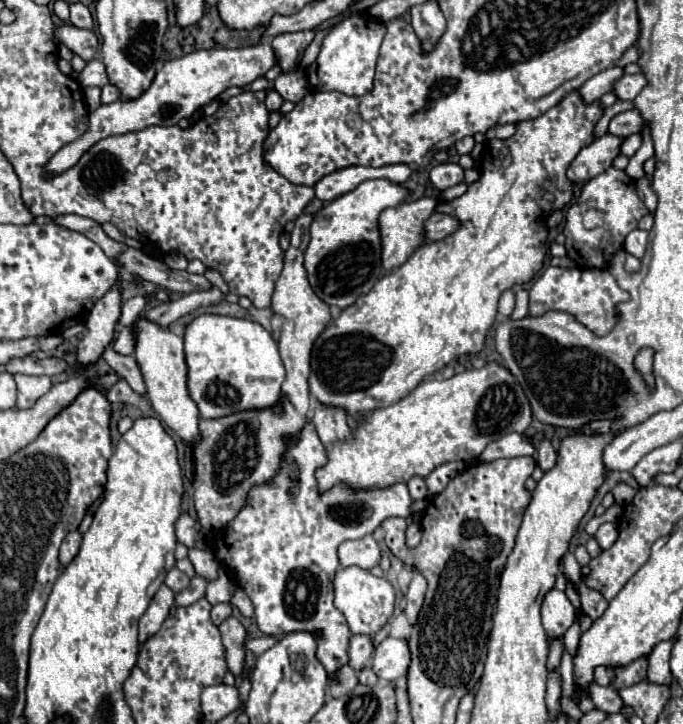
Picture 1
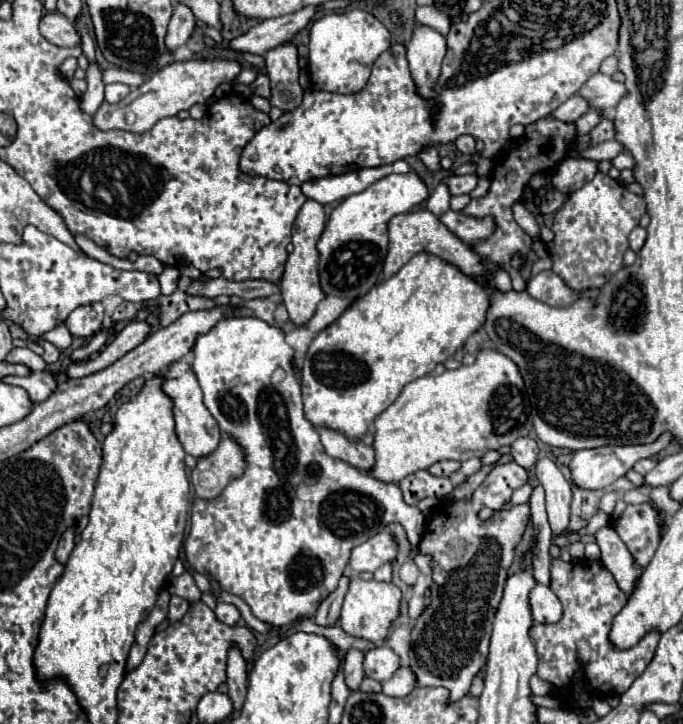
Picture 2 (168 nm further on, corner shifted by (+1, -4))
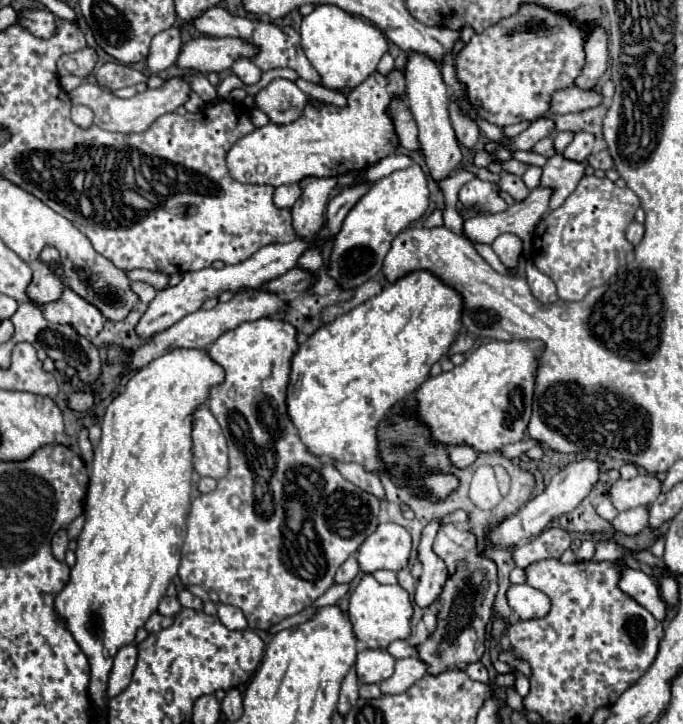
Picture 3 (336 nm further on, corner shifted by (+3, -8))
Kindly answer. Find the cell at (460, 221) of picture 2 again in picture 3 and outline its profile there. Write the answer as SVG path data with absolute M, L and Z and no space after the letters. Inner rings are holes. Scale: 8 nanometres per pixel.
M538 187L534 191L530 191L530 195L508 207L502 213L484 213L484 215L476 215L464 221L464 235L472 241L472 243L492 243L498 235L502 233L514 233L522 239L524 243L524 251L530 253L532 249L532 233L536 223L542 219L542 215L548 211L548 199L550 199L552 191Z

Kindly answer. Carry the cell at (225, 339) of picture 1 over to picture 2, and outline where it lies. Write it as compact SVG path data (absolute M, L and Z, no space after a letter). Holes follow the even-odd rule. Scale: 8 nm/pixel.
M234 315L220 319L208 333L198 335L192 353L192 369L202 387L204 405L218 421L222 433L244 447L248 469L218 499L194 501L192 529L186 539L186 561L190 569L206 577L212 575L224 591L242 597L260 621L282 629L300 619L312 619L322 599L338 589L352 547L374 537L386 525L400 523L410 543L420 543L426 529L426 515L404 501L398 485L370 479L360 469L326 455L318 429L304 415L300 383L290 363L294 349L284 341L284 333L278 327L256 317Z

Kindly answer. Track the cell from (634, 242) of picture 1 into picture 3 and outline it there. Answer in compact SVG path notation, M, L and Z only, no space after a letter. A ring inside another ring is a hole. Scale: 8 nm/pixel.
M632 221L632 223L628 225L628 229L626 229L626 239L628 239L632 245L638 245L642 237L644 237L644 225Z

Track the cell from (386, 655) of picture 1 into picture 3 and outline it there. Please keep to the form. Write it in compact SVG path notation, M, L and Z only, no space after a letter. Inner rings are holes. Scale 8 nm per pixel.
M364 649L356 659L356 675L360 683L380 683L394 673L396 659L382 649Z

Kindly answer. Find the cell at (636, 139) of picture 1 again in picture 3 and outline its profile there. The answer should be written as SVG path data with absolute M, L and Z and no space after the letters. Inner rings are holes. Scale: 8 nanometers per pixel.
M554 155L544 165L544 173L540 177L540 187L552 189L550 209L558 209L566 197L576 189L578 181L582 179L586 163L568 161L562 155Z

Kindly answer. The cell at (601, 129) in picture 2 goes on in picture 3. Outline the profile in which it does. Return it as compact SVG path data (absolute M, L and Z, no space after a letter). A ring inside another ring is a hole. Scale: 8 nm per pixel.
M576 133L572 143L564 149L564 157L570 161L586 161L586 157L592 153L592 145L594 145L594 135L590 133Z

